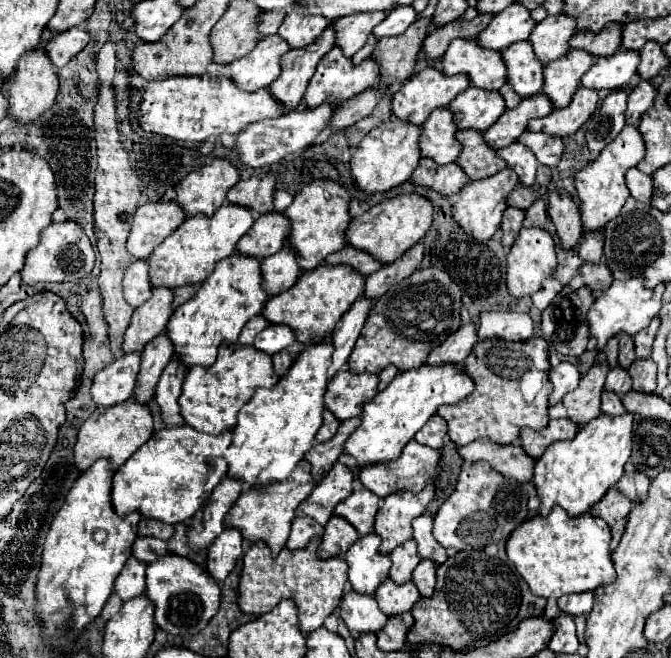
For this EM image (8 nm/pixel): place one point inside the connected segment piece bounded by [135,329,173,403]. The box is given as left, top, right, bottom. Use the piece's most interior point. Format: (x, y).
(156, 355)

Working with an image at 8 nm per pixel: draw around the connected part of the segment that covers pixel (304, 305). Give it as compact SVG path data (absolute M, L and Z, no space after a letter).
M319 265L311 271L305 271L285 293L269 297L263 309L263 317L269 323L289 325L301 343L317 343L321 341L321 337L333 333L341 315L363 293L365 277L361 277L361 273L355 273L355 269L349 269L349 265Z

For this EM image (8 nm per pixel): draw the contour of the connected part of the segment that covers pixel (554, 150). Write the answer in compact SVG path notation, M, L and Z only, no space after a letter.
M525 131L519 137L519 143L527 145L535 153L539 163L543 163L547 167L555 167L565 151L565 143L561 137L553 137L553 135L545 135L545 133Z

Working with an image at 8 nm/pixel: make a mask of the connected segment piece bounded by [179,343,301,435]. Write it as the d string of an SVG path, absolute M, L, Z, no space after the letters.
M229 343L221 345L217 361L211 367L195 365L187 369L183 381L183 393L179 397L181 417L193 429L211 435L219 435L221 431L235 427L235 419L241 407L253 397L253 393L259 387L273 387L279 381L279 375L283 375L289 369L299 351L301 351L299 345L291 345L289 349L283 349L281 353L269 357L259 349L253 349L253 345L229 345Z

